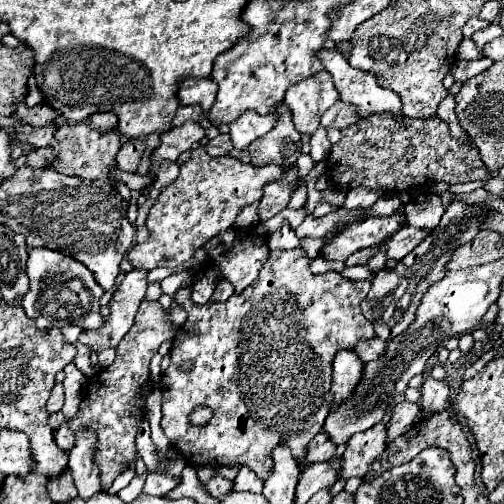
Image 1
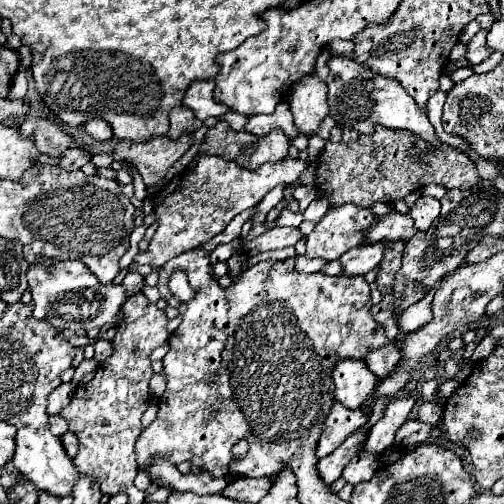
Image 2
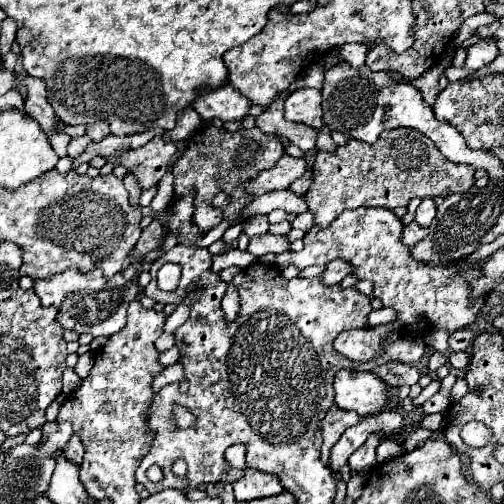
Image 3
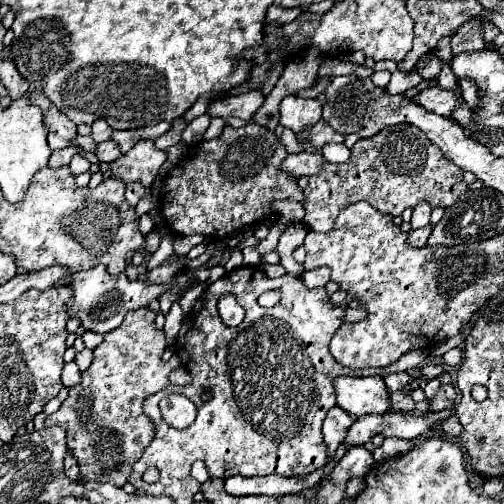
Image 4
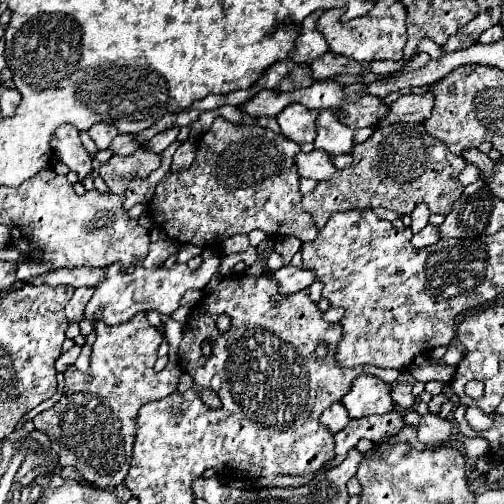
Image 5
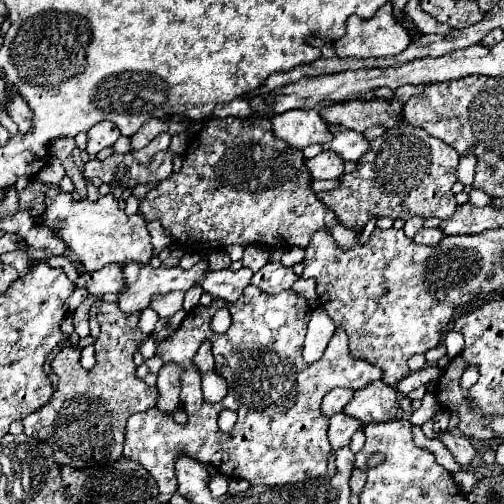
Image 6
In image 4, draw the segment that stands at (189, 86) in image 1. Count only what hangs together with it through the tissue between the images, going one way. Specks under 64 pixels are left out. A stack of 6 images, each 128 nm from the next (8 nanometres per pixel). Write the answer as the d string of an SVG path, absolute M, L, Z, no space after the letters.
M246 92L240 96L220 96L208 104L208 114L210 116L220 116L220 118L242 118L246 122L252 120L256 110L264 104L262 92Z

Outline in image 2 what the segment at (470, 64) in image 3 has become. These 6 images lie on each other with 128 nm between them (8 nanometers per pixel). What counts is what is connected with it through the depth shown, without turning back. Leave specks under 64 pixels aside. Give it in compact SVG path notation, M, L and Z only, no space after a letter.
M480 30L480 32L468 42L466 58L468 58L470 64L480 64L480 62L484 62L484 60L492 54L492 50L486 46L486 34L488 34L488 30Z

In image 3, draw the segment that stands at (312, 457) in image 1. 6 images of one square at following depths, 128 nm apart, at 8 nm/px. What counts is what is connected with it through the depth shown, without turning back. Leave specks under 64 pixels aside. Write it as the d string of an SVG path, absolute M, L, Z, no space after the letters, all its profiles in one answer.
M332 404L332 408L328 410L328 414L322 420L322 438L324 438L324 444L322 444L322 462L324 464L328 464L330 450L340 440L344 430L348 430L350 426L354 426L358 422L360 422L360 416L356 412L348 412L348 410L342 410L336 404Z

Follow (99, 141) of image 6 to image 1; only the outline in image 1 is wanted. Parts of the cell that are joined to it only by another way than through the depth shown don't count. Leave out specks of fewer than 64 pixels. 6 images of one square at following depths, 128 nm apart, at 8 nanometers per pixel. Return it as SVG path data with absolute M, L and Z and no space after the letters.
M96 112L90 116L90 122L98 128L98 130L112 130L118 122L116 112Z

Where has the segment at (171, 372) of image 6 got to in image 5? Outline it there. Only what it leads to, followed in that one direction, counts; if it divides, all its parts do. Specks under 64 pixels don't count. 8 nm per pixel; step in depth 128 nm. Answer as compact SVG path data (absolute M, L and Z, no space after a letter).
M162 314L162 324L164 324L164 336L166 336L166 340L170 342L170 352L168 352L168 356L170 356L170 362L178 362L178 344L180 344L180 340L182 340L182 324L180 322L176 322L176 320L172 320L170 316L166 316L166 314Z

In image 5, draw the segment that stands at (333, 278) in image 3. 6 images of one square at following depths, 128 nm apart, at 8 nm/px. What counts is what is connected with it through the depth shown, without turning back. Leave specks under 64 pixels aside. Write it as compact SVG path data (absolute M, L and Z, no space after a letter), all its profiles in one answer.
M284 266L284 268L276 270L272 278L280 284L280 294L294 294L294 292L308 288L316 280L316 274L308 272L304 268Z

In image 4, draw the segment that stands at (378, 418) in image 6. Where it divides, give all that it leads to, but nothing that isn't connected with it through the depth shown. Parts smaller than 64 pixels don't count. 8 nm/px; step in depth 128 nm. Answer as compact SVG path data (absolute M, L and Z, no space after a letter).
M338 376L334 380L334 392L336 404L354 418L364 414L384 414L390 410L390 392L380 376Z

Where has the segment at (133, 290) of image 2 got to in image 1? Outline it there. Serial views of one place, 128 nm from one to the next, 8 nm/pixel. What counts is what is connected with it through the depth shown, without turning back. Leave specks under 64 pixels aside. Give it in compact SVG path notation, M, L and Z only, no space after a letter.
M132 270L118 284L110 300L110 316L98 330L82 330L78 342L86 344L92 352L102 352L106 348L116 348L124 334L134 324L134 316L146 294L146 270Z

